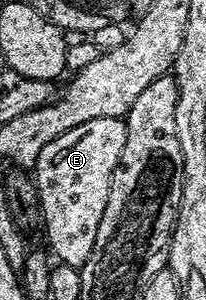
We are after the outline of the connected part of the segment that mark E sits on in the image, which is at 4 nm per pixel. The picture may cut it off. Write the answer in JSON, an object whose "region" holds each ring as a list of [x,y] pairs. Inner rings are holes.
{"region":[[[96,118],[63,132],[63,136],[51,140],[51,144],[39,152],[35,167],[39,218],[43,226],[45,222],[48,253],[60,265],[80,268],[91,256],[124,139],[125,123],[122,119]]]}

